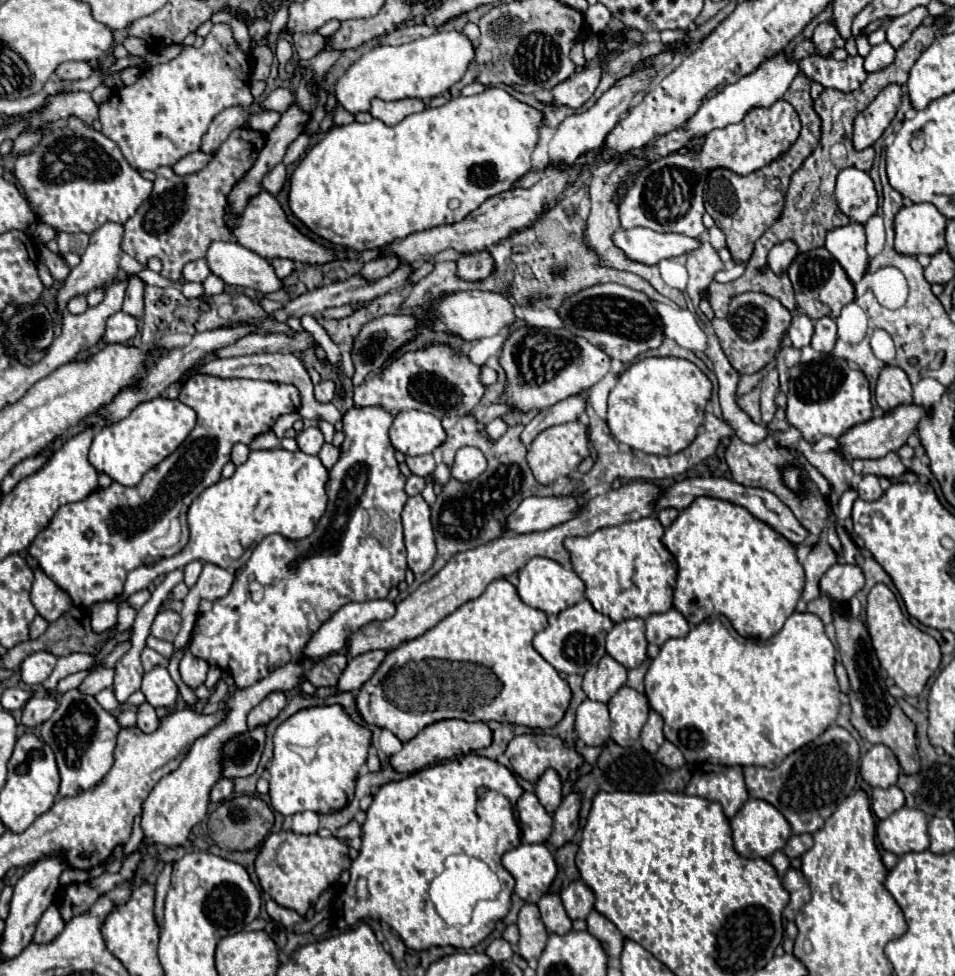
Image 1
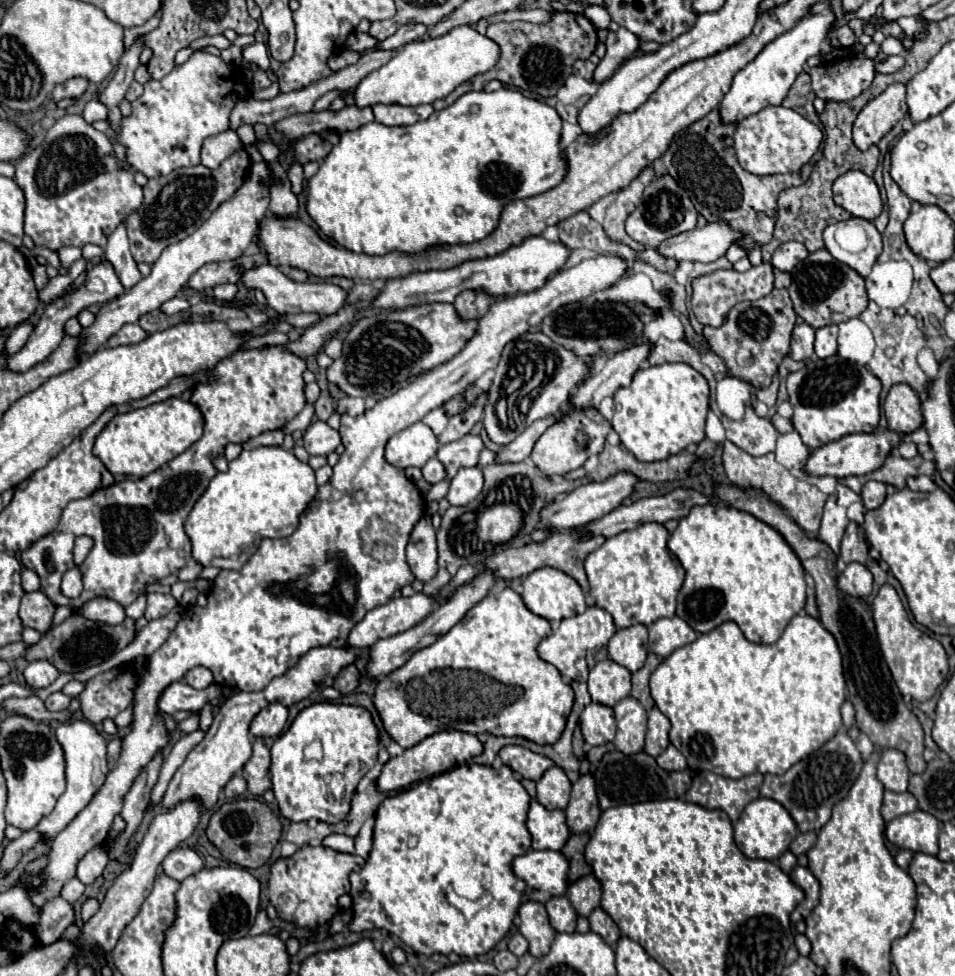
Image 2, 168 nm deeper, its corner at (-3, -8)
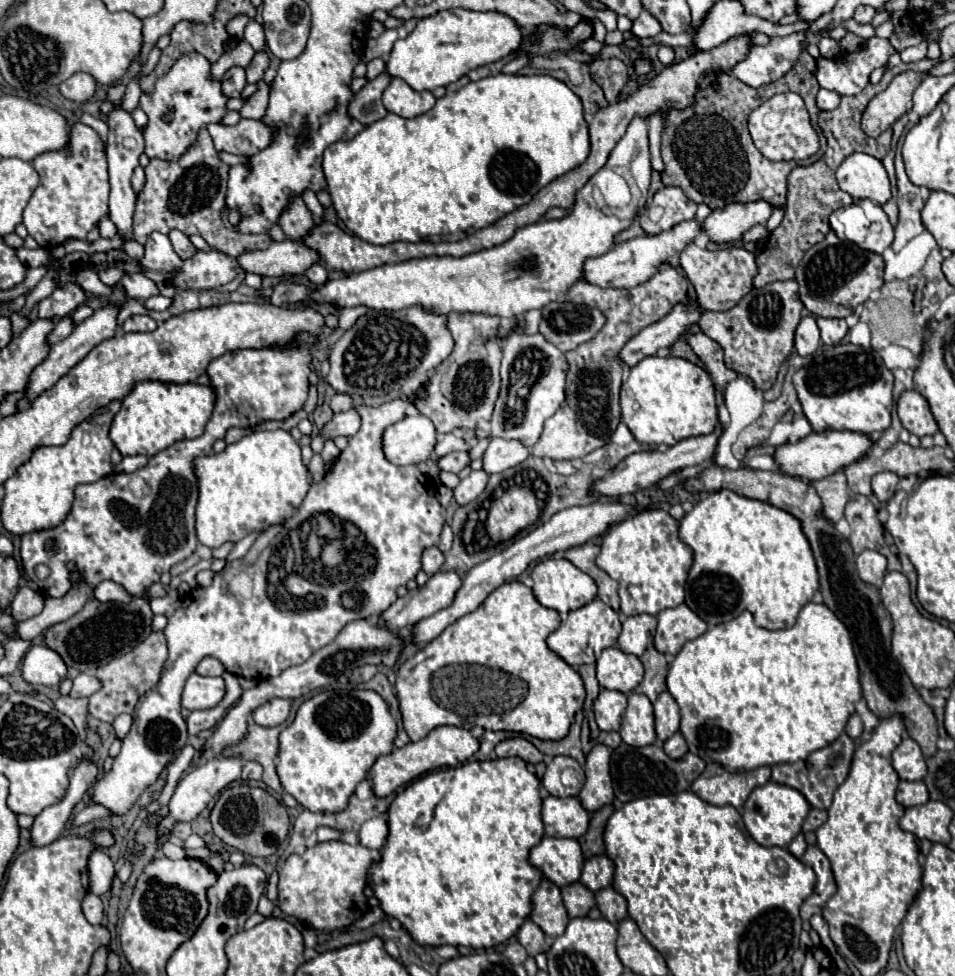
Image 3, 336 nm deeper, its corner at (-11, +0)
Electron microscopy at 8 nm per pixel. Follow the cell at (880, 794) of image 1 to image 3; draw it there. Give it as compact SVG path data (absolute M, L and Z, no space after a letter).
M902 780L900 786L898 786L898 792L896 792L896 800L902 804L902 806L920 806L920 804L926 804L928 802L928 790L926 790L926 784L924 782L908 782L908 780Z

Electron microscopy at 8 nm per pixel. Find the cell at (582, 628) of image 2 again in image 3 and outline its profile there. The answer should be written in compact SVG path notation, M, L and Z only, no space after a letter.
M594 598L590 604L578 608L578 610L572 610L566 618L566 622L554 630L550 636L548 636L548 646L550 650L554 650L560 658L564 658L570 666L578 666L578 664L584 664L586 662L586 650L590 648L594 652L594 658L596 654L600 654L604 648L612 646L614 640L620 636L620 616L608 608L608 604L604 604L600 598Z

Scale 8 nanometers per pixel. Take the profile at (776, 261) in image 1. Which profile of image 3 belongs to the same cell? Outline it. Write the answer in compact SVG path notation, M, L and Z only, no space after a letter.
M796 280L770 282L762 290L750 290L726 312L704 312L698 324L706 336L724 348L724 362L730 370L748 376L758 390L770 390L776 382L778 366L794 352L794 330L802 308Z

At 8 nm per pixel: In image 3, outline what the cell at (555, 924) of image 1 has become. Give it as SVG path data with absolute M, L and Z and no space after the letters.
M574 882L574 884L564 886L562 898L564 898L564 906L566 906L570 918L586 916L590 912L590 908L596 906L594 892L590 888L586 888L582 882Z

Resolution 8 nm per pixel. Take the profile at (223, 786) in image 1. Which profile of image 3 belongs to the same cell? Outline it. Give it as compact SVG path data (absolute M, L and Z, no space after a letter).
M246 762L242 770L242 780L244 782L256 782L262 778L262 766L258 762Z

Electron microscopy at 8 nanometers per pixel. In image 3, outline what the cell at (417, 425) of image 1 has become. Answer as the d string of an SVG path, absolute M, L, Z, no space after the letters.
M406 416L384 430L382 452L396 466L418 464L432 456L436 428L426 416Z

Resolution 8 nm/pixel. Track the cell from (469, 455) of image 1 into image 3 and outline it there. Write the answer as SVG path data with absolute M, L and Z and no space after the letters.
M474 470L470 472L470 476L466 476L458 488L454 490L454 498L460 506L470 504L472 500L476 500L476 496L480 496L480 492L486 488L488 484L488 474L484 470Z

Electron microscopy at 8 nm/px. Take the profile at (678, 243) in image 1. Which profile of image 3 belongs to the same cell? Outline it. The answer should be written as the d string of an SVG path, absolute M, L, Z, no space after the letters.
M766 200L728 204L724 212L712 212L702 224L714 242L734 242L756 224L766 224L774 206Z

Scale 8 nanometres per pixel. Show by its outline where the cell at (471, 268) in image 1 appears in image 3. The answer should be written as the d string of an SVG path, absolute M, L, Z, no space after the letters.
M448 314L446 322L450 334L454 336L452 354L440 362L432 376L408 398L414 402L416 410L428 416L436 432L448 434L454 430L478 430L480 420L490 420L494 402L500 394L500 358L502 348L498 342L498 316L472 316L472 314Z

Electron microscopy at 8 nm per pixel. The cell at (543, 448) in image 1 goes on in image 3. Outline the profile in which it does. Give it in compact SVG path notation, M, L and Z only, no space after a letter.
M666 266L662 274L648 280L648 284L640 284L640 288L600 288L586 280L578 280L568 290L566 302L598 308L606 316L606 324L592 340L580 344L576 350L566 352L566 402L556 410L554 416L544 422L544 432L532 446L534 456L574 460L584 458L594 448L610 442L610 426L616 430L620 424L618 394L626 366L620 358L620 350L632 336L636 336L636 332L640 332L640 328L646 328L648 324L660 320L674 308L674 304L682 300L686 300L686 278L672 266Z

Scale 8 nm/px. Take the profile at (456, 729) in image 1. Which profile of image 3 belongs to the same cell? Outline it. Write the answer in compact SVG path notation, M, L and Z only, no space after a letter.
M456 726L434 728L420 742L410 742L404 748L394 748L390 754L376 758L376 762L368 770L368 780L372 782L372 792L376 798L386 798L392 792L396 792L400 786L416 780L418 776L422 776L430 770L438 770L444 766L458 766L458 764L466 762L472 754L478 752L478 748L480 748L480 742L466 728L456 728Z

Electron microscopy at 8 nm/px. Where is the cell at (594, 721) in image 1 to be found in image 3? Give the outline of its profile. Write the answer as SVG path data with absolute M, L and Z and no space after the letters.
M602 688L600 696L594 700L594 714L598 728L618 730L624 712L626 712L626 694Z

